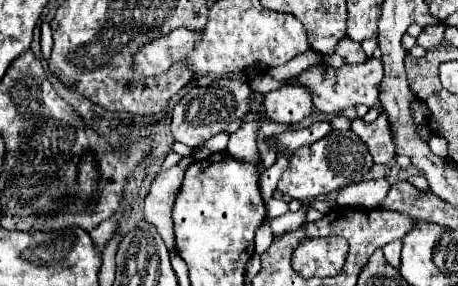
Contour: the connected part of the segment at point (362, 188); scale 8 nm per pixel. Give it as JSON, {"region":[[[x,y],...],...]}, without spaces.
{"region":[[[373,179],[373,181],[363,181],[363,183],[349,185],[349,187],[339,191],[337,205],[373,209],[385,199],[389,187],[391,185],[389,185],[387,179]]]}

